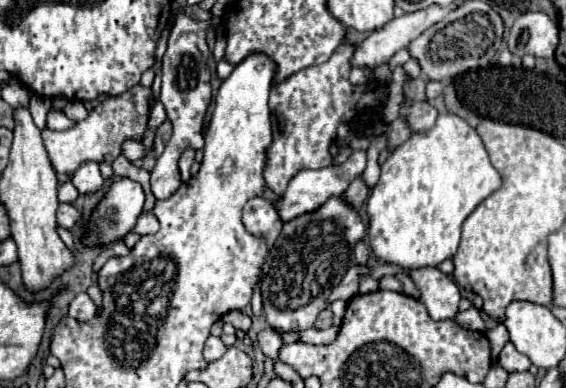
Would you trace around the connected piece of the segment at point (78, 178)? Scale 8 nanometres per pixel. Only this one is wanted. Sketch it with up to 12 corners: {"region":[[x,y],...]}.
{"region":[[83,163],[73,173],[79,193],[103,187],[99,163]]}

